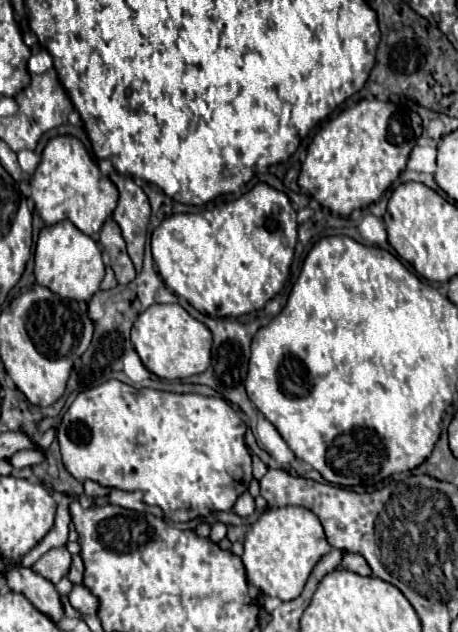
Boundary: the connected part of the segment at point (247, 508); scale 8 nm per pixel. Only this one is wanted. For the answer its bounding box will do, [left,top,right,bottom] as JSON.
[231,493,256,517]

